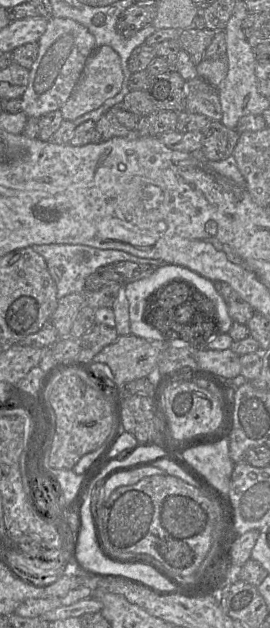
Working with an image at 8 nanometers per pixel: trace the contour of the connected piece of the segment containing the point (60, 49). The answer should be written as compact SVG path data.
M51 16L38 41L38 54L29 69L28 84L20 98L21 111L27 117L42 116L60 110L72 94L84 66L96 50L94 36L82 24L69 18Z

